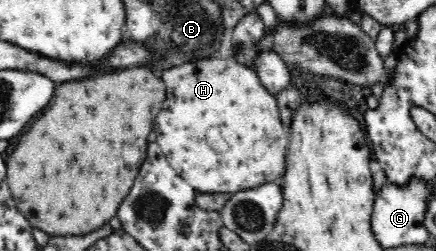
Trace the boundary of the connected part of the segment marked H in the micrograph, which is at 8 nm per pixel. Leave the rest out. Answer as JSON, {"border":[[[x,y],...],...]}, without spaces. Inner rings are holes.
{"border":[[[233,55],[217,56],[215,59],[201,59],[197,63],[185,63],[163,71],[163,83],[171,91],[169,109],[161,111],[155,119],[155,137],[169,159],[169,165],[175,169],[183,167],[181,177],[199,193],[227,193],[253,189],[263,183],[271,183],[285,171],[287,155],[287,133],[277,111],[275,97],[261,85],[253,69],[237,63]],[[223,117],[223,135],[203,135],[211,127],[221,127]]]}

